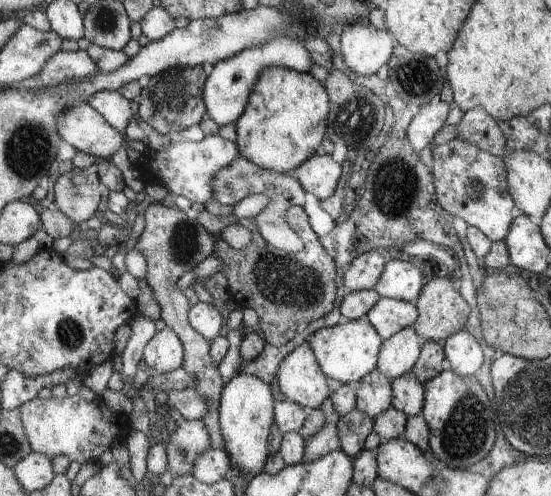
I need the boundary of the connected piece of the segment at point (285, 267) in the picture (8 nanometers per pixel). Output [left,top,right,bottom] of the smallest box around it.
[212,205,336,347]

